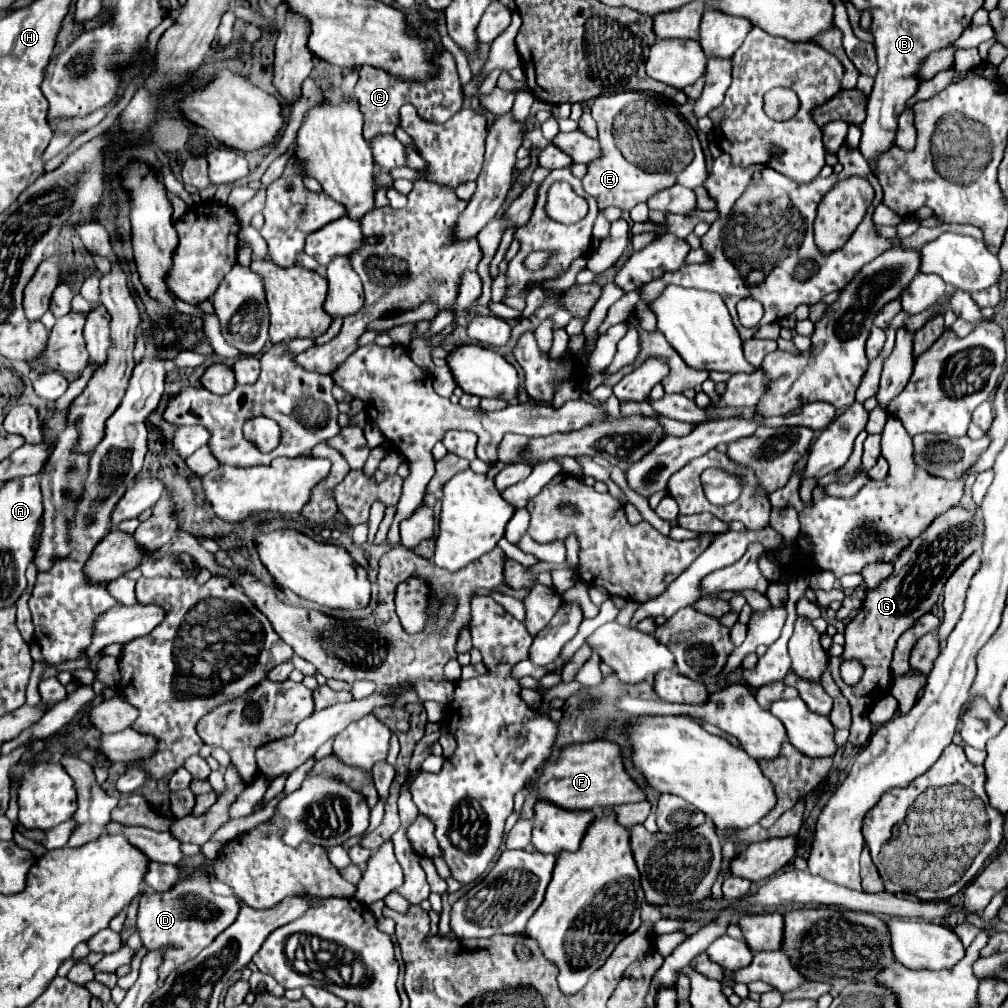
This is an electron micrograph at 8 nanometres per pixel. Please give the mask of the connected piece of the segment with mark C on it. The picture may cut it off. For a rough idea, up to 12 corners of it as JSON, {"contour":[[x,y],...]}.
{"contour":[[451,52],[433,80],[397,80],[363,66],[355,98],[365,138],[393,134],[399,108],[445,122],[463,106]]}

